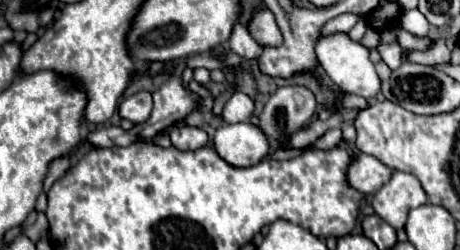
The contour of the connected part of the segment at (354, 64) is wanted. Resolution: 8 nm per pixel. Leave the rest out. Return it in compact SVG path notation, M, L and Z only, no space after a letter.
M336 32L336 34L326 34L318 40L316 44L316 56L320 66L326 70L330 80L344 92L354 92L364 98L374 98L380 92L380 78L374 70L374 64L370 60L370 50L354 42L346 32Z

